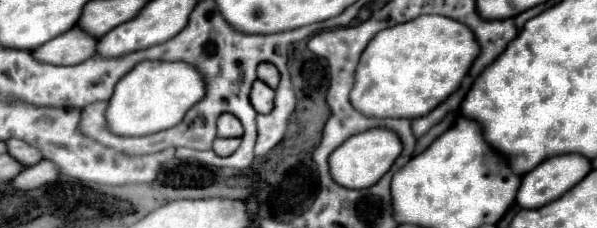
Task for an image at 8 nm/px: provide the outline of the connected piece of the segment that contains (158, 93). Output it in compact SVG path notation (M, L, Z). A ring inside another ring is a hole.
M144 60L116 84L104 114L106 126L116 136L148 136L176 126L202 96L204 82L194 66L184 62Z

